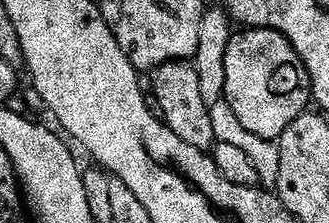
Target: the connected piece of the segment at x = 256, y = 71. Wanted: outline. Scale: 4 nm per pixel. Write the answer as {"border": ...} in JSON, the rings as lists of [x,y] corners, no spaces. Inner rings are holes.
{"border":[[[249,28],[233,35],[230,46],[226,46],[226,90],[224,101],[234,110],[238,122],[250,134],[258,134],[258,138],[279,141],[280,135],[304,112],[309,111],[312,100],[312,83],[308,77],[302,58],[290,46],[290,42],[280,32],[269,28]]]}

